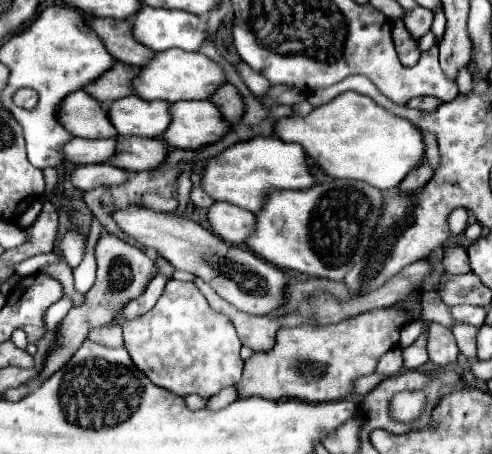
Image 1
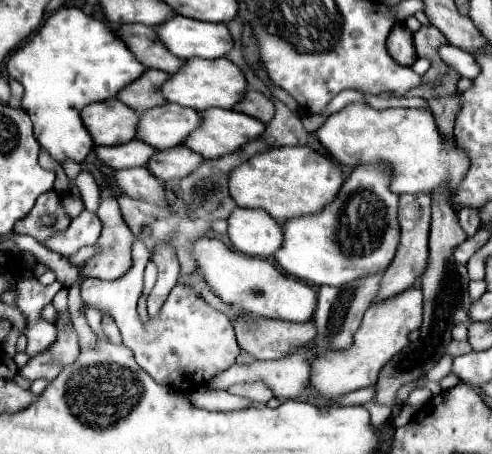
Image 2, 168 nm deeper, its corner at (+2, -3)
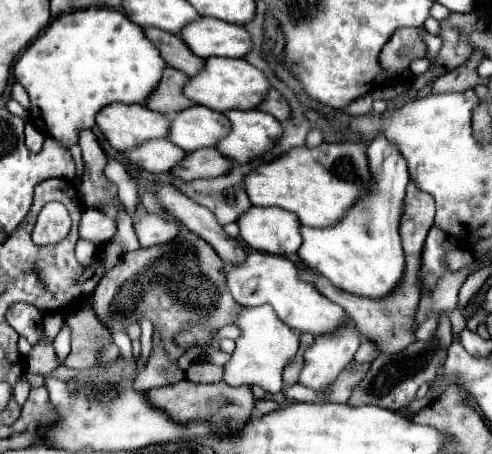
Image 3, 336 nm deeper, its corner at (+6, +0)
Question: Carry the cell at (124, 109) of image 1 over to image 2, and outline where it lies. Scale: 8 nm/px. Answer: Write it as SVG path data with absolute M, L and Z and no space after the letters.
M176 103L154 107L140 115L136 139L150 143L156 149L170 149L182 145L184 139L202 123L202 115L196 109L188 109Z

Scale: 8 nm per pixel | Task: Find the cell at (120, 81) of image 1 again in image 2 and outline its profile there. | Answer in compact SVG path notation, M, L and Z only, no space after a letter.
M148 69L146 75L136 79L128 87L124 87L118 93L118 99L138 113L160 107L160 105L166 105L166 99L160 91L162 83L166 83L166 79L170 79L170 75L166 75L164 71Z

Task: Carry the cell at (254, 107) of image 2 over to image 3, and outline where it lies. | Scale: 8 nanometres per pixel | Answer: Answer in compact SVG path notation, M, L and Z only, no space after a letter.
M274 88L268 90L266 100L262 100L262 104L258 104L258 110L272 114L272 116L274 116L276 120L280 120L280 122L284 122L284 120L290 118L290 108L288 108L286 100L284 100Z

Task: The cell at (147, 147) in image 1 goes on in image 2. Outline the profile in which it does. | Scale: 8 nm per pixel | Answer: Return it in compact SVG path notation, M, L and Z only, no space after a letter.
M178 145L178 147L166 149L166 151L158 151L150 159L148 169L160 181L170 181L170 179L182 179L182 177L190 175L202 163L204 163L204 157L202 155L190 151L184 145Z

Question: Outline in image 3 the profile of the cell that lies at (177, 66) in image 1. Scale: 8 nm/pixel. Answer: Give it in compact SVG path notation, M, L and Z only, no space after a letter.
M206 58L204 62L206 64L202 66L202 70L192 76L182 88L182 94L188 96L188 100L192 100L194 104L212 108L216 112L252 110L262 102L270 88L266 76L242 58Z

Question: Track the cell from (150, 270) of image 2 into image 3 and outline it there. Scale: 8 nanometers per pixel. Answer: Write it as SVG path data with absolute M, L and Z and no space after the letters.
M146 318L139 322L141 328L141 356L144 363L147 364L152 349L153 324Z

